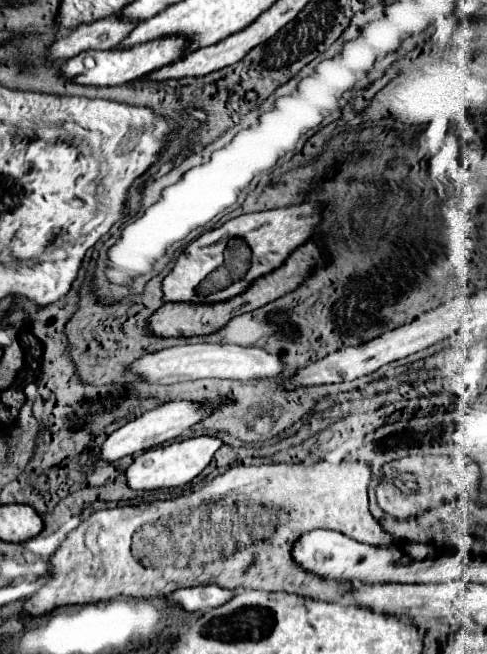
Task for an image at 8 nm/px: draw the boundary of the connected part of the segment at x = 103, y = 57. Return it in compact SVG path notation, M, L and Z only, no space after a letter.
M163 37L163 39L155 39L149 43L137 45L133 49L83 51L77 57L73 57L61 65L61 75L77 85L109 85L109 87L123 85L123 83L139 79L145 73L151 73L153 69L179 61L183 57L183 45L185 45L185 41L181 37Z

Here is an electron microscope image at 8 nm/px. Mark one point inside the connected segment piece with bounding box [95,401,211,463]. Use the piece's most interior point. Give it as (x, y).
(166, 422)

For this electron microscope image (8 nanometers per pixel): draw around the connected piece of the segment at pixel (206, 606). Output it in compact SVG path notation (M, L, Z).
M217 585L205 587L191 587L191 589L177 589L175 593L167 595L165 601L169 607L181 607L183 611L209 611L213 607L223 605L233 597L233 591L221 589Z

